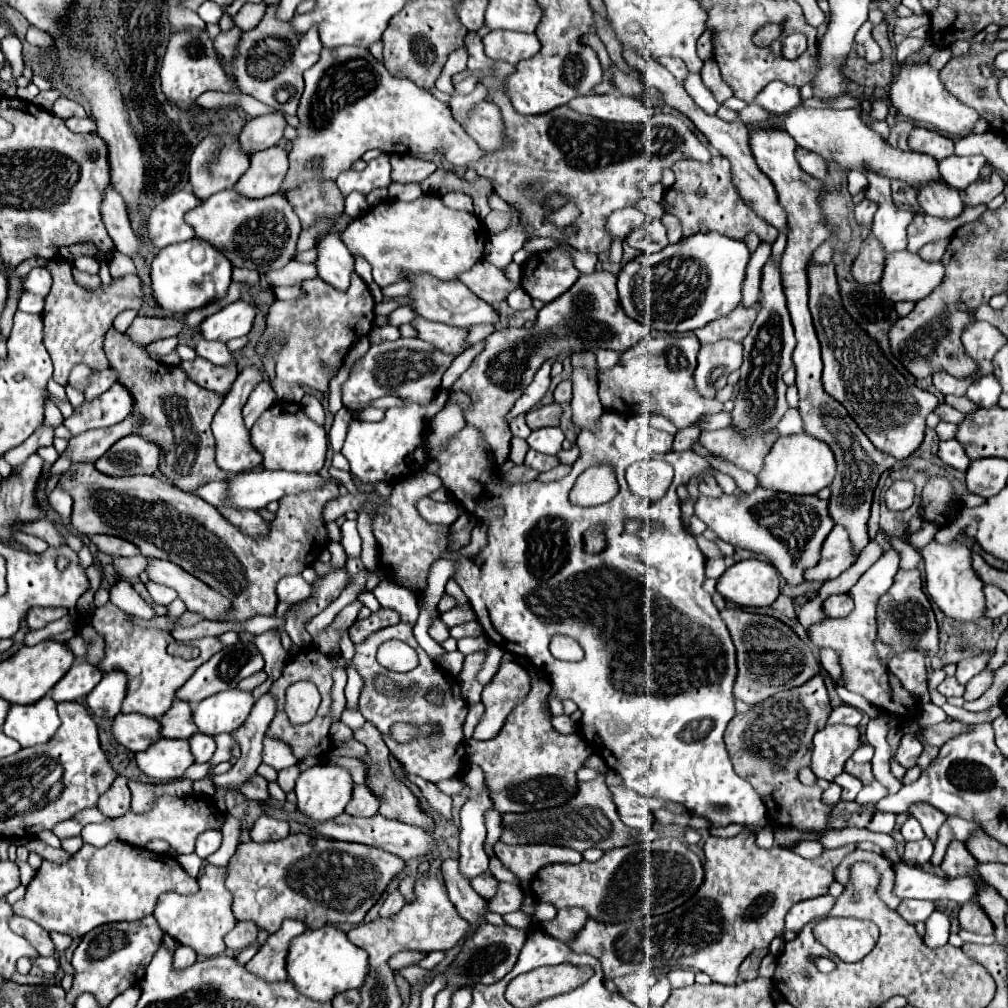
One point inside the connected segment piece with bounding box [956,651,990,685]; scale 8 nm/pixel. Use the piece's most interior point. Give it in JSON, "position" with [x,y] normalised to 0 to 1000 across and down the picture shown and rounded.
{"position":[959,663]}

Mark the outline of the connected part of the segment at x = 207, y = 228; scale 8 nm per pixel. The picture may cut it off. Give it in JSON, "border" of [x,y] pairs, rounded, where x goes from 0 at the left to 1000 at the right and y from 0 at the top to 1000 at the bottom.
{"border":[[[232,188],[212,191],[204,199],[196,201],[185,211],[185,221],[192,227],[196,237],[212,243],[232,265],[252,267],[256,271],[278,267],[290,259],[300,229],[296,213],[282,193],[272,191],[260,197],[246,197]]]}

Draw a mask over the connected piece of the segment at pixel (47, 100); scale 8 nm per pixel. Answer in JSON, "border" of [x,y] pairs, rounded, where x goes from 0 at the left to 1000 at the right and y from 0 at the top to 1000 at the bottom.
{"border":[[[58,88],[42,90],[42,92],[40,92],[40,106],[48,110],[48,108],[54,104],[54,100],[56,100],[56,98],[60,98],[60,96],[62,96],[62,92],[60,92]]]}

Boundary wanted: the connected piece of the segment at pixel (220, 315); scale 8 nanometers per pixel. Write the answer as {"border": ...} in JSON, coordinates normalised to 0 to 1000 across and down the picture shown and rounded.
{"border":[[[232,299],[198,320],[198,332],[206,338],[226,340],[228,336],[246,332],[252,318],[252,305],[244,299]]]}

